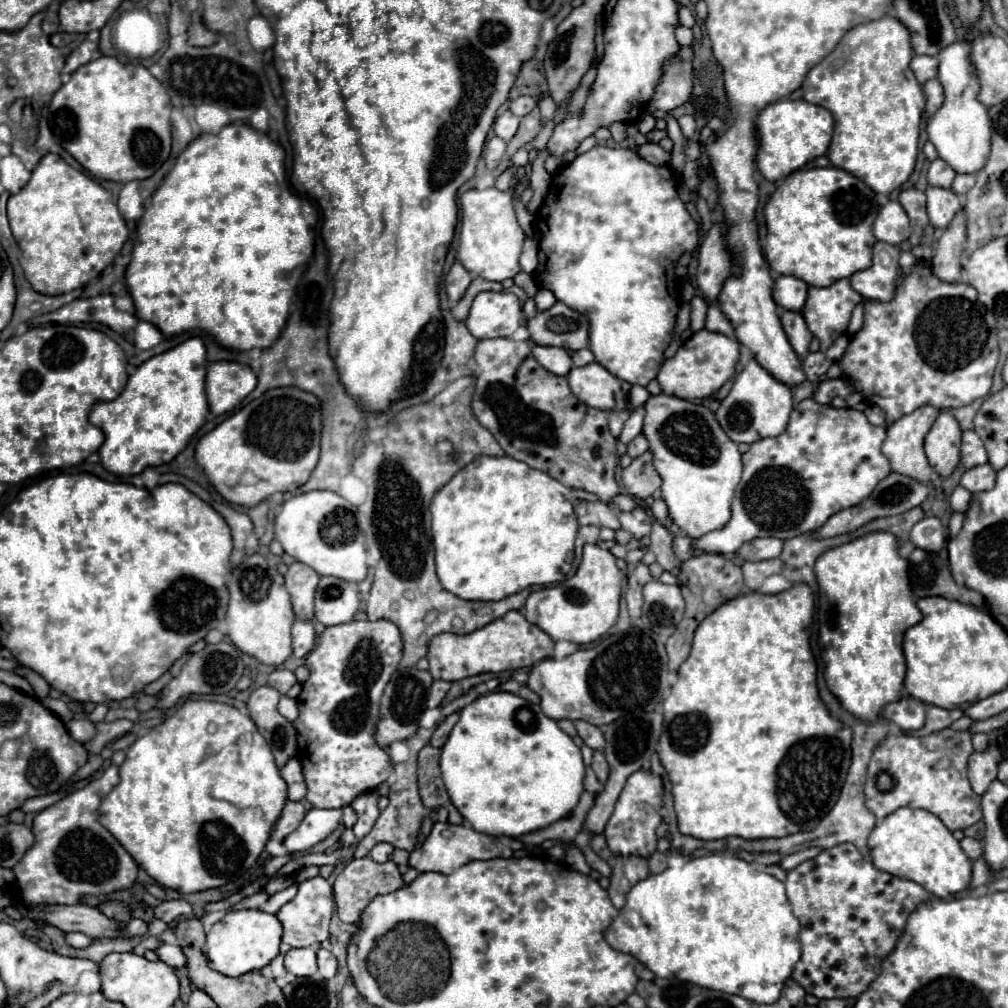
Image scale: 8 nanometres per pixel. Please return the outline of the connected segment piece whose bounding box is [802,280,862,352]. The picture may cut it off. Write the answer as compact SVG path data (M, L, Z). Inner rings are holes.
M838 280L826 288L808 288L808 300L802 312L810 332L818 338L822 352L826 352L828 346L846 332L850 314L860 300L862 296L848 280Z

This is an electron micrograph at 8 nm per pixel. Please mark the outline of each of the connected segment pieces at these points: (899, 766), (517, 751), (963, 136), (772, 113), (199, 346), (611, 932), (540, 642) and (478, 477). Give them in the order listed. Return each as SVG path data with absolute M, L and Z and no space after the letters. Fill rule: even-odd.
M944 728L938 732L932 732L928 736L910 736L910 734L888 734L874 750L870 766L868 766L868 780L864 786L864 798L866 798L866 808L878 818L886 818L888 814L892 814L894 810L902 808L902 806L910 806L912 808L922 808L928 810L932 814L936 814L944 826L948 830L964 830L972 824L976 824L982 818L982 810L980 810L980 798L972 792L970 782L968 782L968 758L974 752L972 748L972 734L968 730L960 732L960 730L952 730L952 728ZM880 772L890 774L892 778L892 788L890 790L878 790L876 788L876 776Z
M502 690L482 694L460 710L460 718L442 746L440 772L452 804L466 818L456 826L463 825L490 836L522 836L540 830L568 816L584 792L584 762L580 748L572 742L572 738L560 730L558 722L548 718L538 704L530 704L518 694ZM524 708L532 714L528 724L520 724L516 718Z
M958 40L936 56L940 62L938 80L944 88L946 100L942 108L928 120L928 126L926 126L928 140L936 146L938 156L946 160L956 172L978 172L986 164L988 152L990 152L988 108L978 100L980 82L972 66L970 52L972 52L970 42Z
M778 100L768 104L758 114L754 126L758 140L758 170L766 180L776 182L828 152L834 132L834 118L826 108L808 104L806 100Z
M188 338L140 364L116 400L96 402L90 412L92 424L102 428L106 436L102 466L112 474L134 476L146 468L172 462L206 420L204 380L206 348L202 338Z
M710 854L710 856L702 856L702 858L692 858L690 862L686 862L684 866L678 866L678 868L666 868L664 872L652 874L646 880L640 880L636 886L632 886L632 890L626 896L624 908L612 920L612 924L604 930L604 938L614 950L624 952L624 954L632 954L634 958L638 958L644 966L648 966L660 978L676 978L676 980L696 984L700 988L712 988L716 992L744 996L746 1000L752 1000L758 1004L774 1004L780 998L780 990L782 990L786 978L792 974L794 964L800 960L800 944L796 944L798 932L800 932L800 922L796 920L792 906L788 904L786 890L784 890L784 884L780 880L766 874L760 864L746 862L746 860L730 856L730 854Z
M510 610L502 618L478 628L470 634L438 634L428 644L430 674L434 680L456 682L482 672L504 672L532 664L538 658L552 656L554 642L538 626L528 624L522 612Z
M478 456L474 458L470 464L466 464L462 470L458 470L454 474L454 478L442 486L434 498L432 498L432 504L430 504L430 510L432 510L432 538L434 538L434 548L438 548L438 554L436 554L436 572L438 572L438 578L440 578L440 584L464 598L464 600L482 600L482 602L490 602L490 600L502 600L510 594L516 594L528 586L550 586L550 584L558 584L562 580L566 580L570 568L572 568L572 560L574 560L574 540L576 540L576 532L578 532L578 520L576 520L576 514L574 514L574 508L572 508L572 502L568 500L568 488L564 488L558 480L550 478L548 474L540 472L540 470L534 470L530 466L526 466L524 462L520 460L514 460L510 456L500 456L500 458L494 458L494 456Z

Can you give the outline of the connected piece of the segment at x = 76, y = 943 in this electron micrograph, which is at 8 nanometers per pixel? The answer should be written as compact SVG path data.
M70 932L70 934L66 934L66 942L74 948L86 948L90 944L90 938L82 932Z

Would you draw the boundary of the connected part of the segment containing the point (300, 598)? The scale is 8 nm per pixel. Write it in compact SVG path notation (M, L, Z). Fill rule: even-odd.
M294 562L286 572L286 590L292 598L292 606L298 618L314 616L314 592L320 580L320 574L302 562Z

